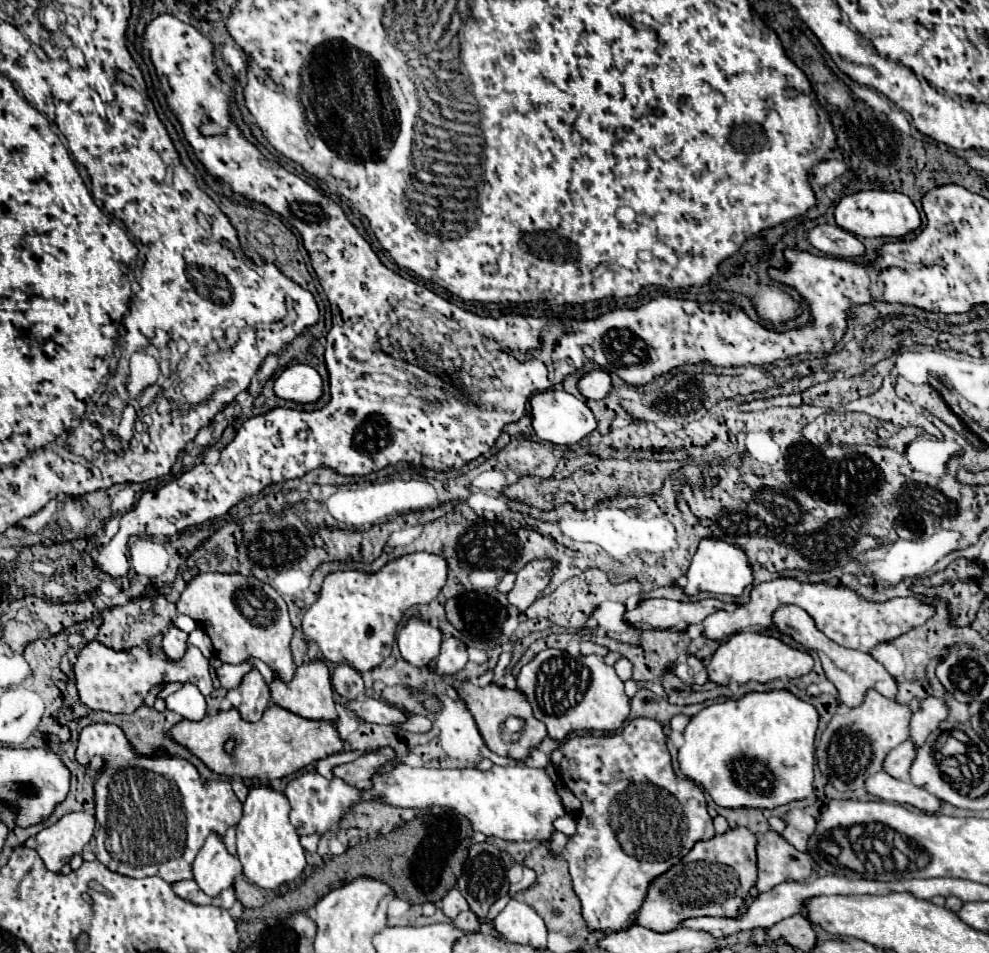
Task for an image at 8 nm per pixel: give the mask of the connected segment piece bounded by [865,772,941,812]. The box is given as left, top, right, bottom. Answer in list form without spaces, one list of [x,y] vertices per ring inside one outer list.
[[[877,772],[865,780],[865,790],[871,796],[877,796],[885,802],[897,802],[897,804],[909,804],[923,812],[937,812],[941,806],[941,800],[927,790],[913,786],[911,782],[897,780],[885,772]]]

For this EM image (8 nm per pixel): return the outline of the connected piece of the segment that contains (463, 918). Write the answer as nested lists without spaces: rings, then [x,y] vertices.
[[[471,910],[461,912],[461,914],[453,920],[453,924],[455,924],[461,932],[479,932],[479,928],[481,928],[477,916],[475,916]]]

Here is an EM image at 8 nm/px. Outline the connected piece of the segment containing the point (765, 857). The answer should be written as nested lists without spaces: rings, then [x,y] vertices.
[[[769,830],[757,839],[757,889],[771,890],[773,886],[795,880],[803,882],[813,874],[813,860],[809,854],[795,850],[777,832]]]

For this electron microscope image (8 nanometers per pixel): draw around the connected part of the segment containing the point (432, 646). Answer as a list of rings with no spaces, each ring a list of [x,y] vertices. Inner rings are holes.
[[[419,614],[411,616],[397,636],[401,656],[413,666],[431,664],[431,660],[437,658],[439,654],[441,640],[443,640],[441,630],[433,628]]]

